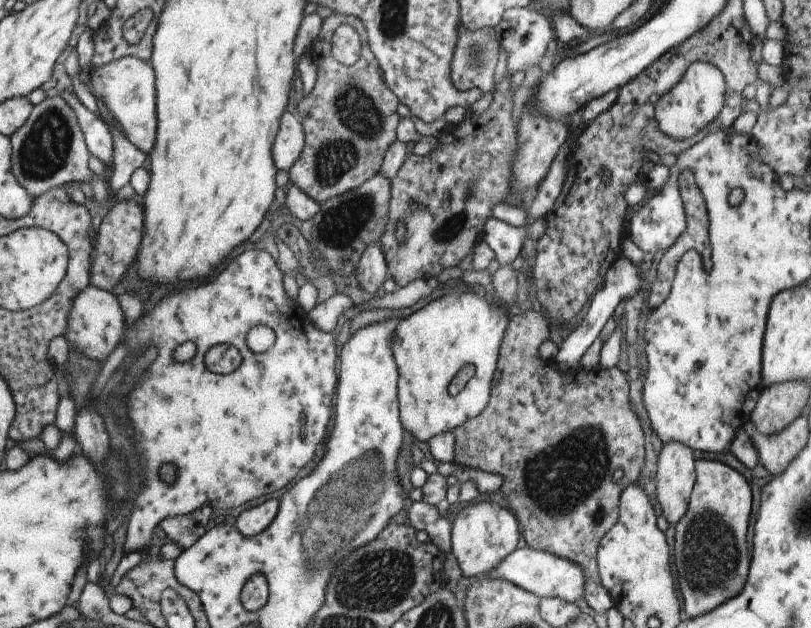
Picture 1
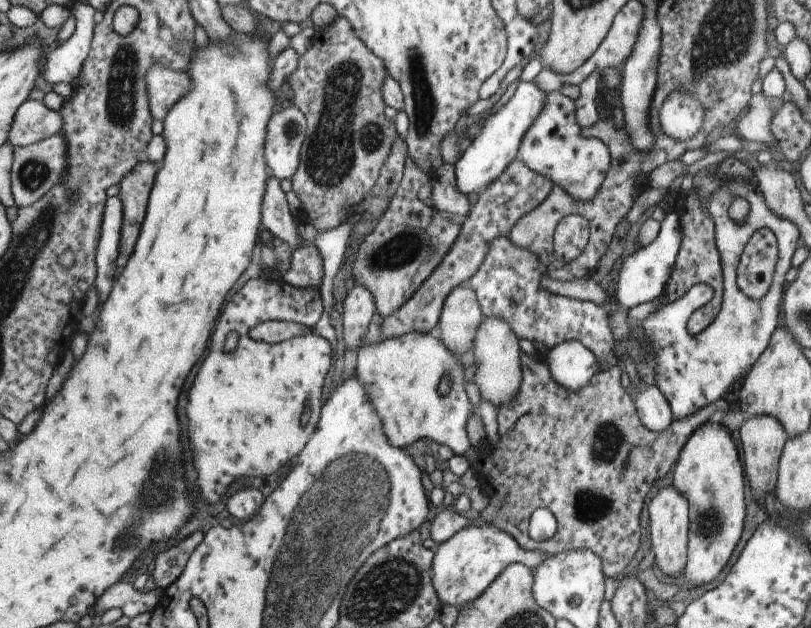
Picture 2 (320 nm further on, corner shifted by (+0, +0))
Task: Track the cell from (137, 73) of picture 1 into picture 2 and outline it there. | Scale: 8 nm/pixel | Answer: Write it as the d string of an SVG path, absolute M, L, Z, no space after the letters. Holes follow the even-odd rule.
M152 65L146 74L148 109L152 118L162 120L173 103L191 87L191 77L185 71Z

